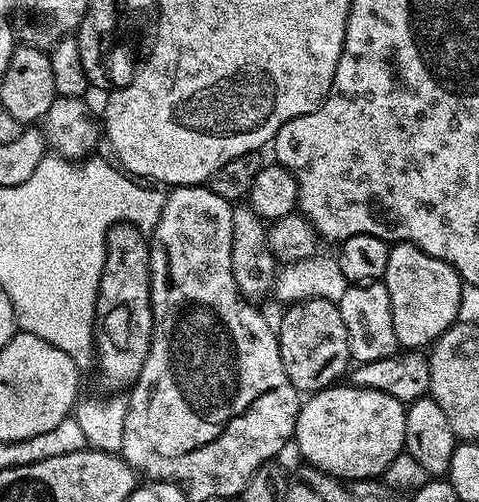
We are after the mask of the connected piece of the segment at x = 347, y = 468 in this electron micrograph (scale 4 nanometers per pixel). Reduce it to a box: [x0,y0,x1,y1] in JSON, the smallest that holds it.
[292,383,407,483]

